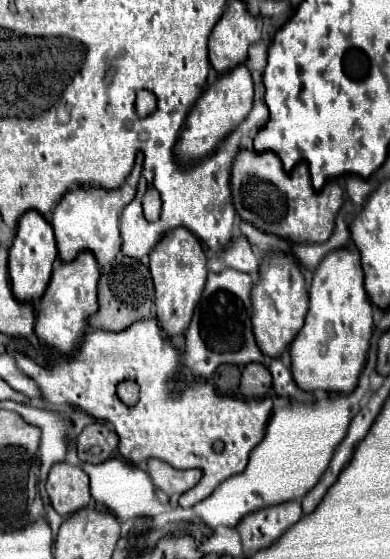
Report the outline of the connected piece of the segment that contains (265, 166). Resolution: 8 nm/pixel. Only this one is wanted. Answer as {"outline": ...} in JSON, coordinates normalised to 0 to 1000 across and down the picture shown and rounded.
{"outline":[[[613,270],[592,306],[592,352],[608,385],[654,403],[674,417],[695,417],[751,435],[828,435],[849,424],[859,406],[859,388],[879,367],[879,338],[864,324],[844,324],[818,345],[803,338],[803,356],[772,356],[767,345],[797,338],[792,313],[772,313],[762,327],[762,363],[756,363],[756,327],[726,302],[715,281],[695,270]]]}

